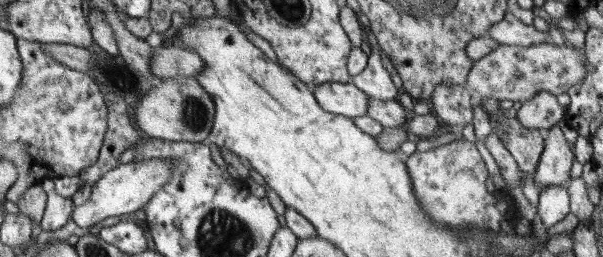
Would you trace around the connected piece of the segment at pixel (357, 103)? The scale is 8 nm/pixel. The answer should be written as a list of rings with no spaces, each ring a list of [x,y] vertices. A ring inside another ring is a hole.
[[[334,81],[312,85],[312,93],[324,111],[344,115],[348,119],[366,115],[368,103],[372,99],[352,83],[334,83]]]

